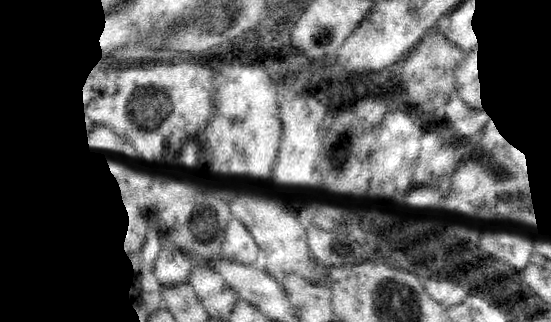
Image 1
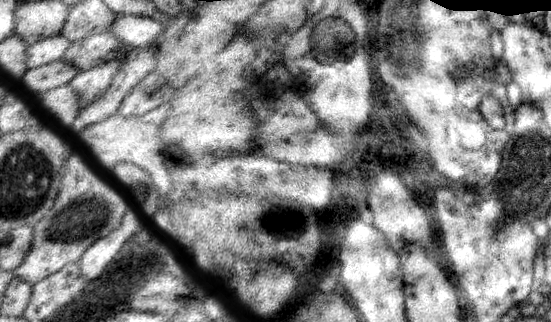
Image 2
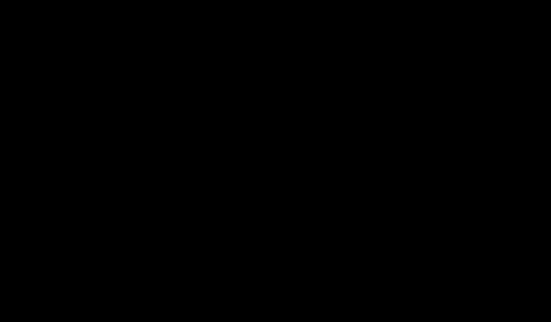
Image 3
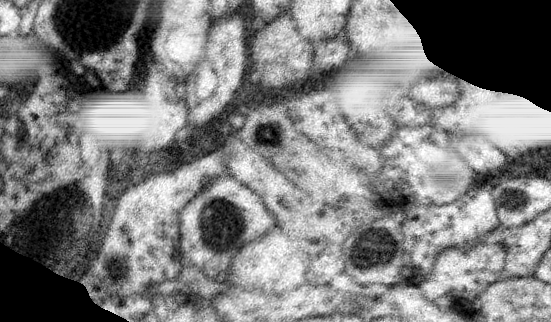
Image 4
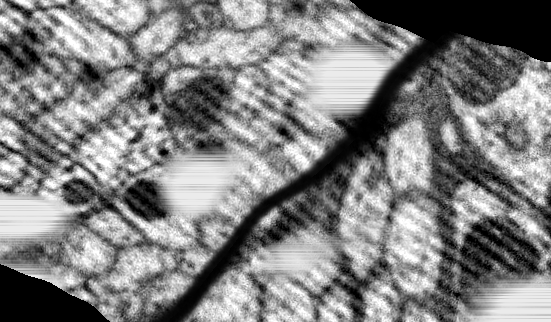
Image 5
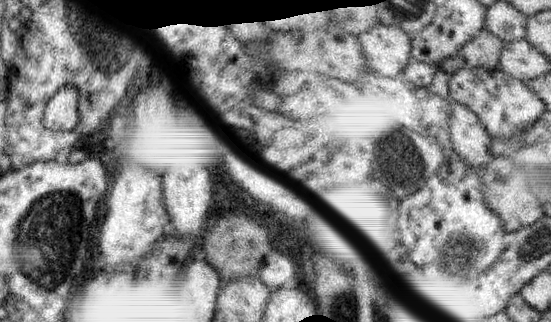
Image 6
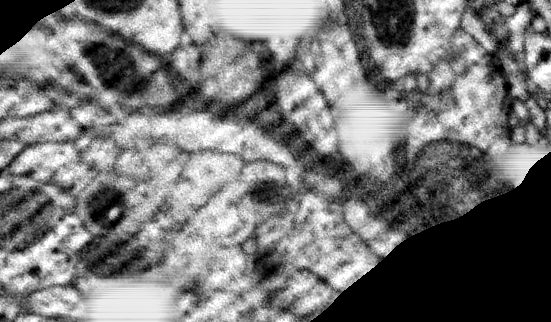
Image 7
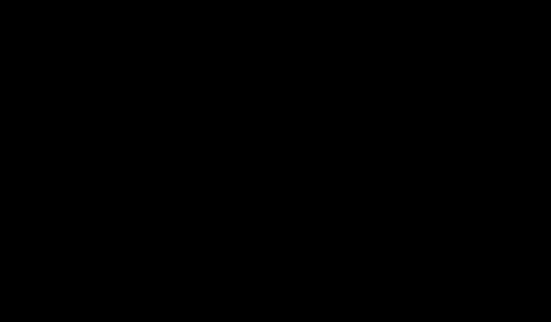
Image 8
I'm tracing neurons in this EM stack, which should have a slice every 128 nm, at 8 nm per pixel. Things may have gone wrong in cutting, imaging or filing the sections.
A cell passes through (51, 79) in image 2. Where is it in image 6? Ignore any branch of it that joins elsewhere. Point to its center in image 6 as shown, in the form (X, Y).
(518, 60)

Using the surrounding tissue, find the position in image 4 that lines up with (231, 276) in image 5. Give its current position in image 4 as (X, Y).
(358, 54)

